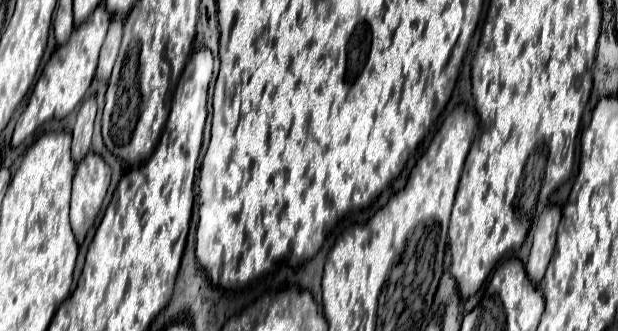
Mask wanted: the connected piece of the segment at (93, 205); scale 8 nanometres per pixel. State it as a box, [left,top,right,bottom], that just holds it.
[71,152,111,244]

